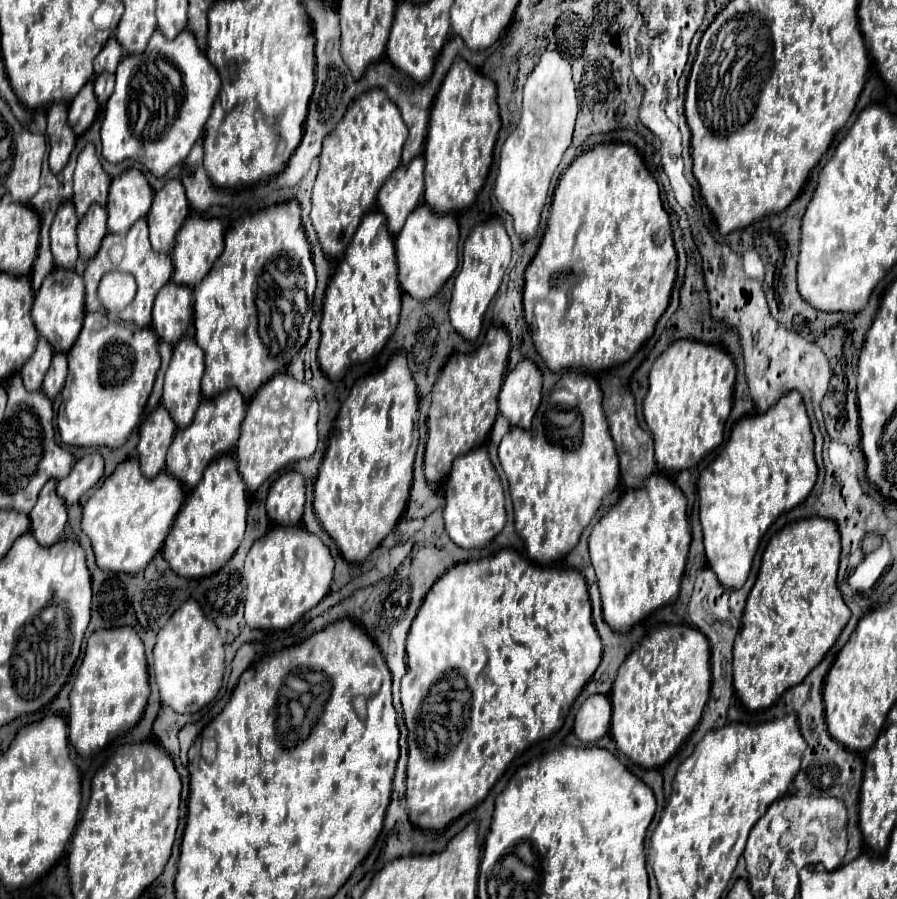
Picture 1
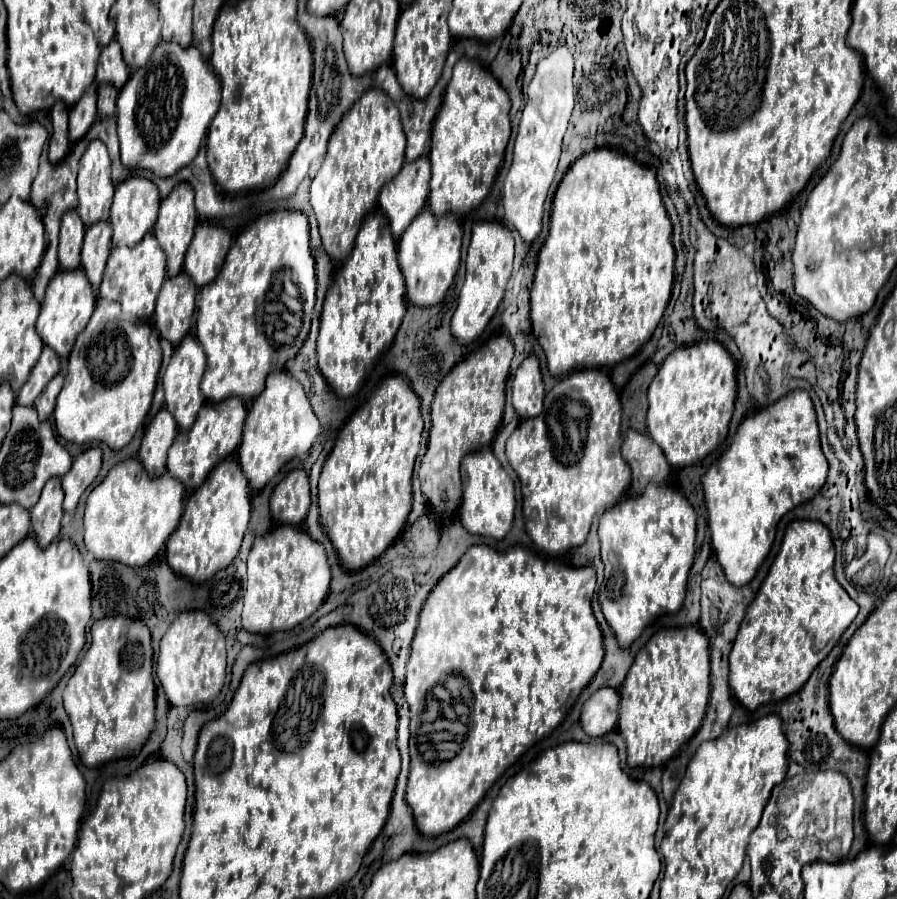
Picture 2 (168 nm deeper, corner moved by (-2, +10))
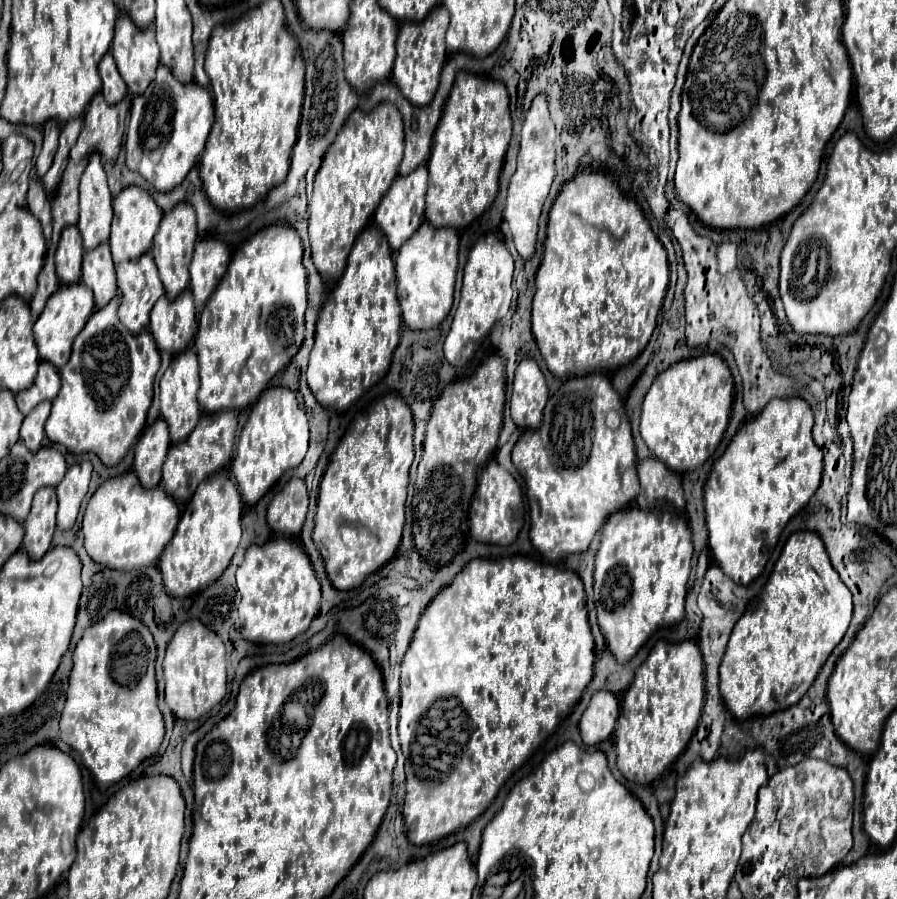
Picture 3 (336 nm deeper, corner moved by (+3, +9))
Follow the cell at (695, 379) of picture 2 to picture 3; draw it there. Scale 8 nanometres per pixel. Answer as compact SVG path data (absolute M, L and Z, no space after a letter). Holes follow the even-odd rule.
M703 354L697 358L671 364L665 372L657 374L641 406L641 436L653 456L663 460L673 472L699 468L719 446L731 414L733 402L733 376L727 362L719 354Z

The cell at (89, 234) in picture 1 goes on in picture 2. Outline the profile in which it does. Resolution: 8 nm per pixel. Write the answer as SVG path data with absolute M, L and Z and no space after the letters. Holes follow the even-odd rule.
M96 223L86 231L84 247L82 247L82 269L94 289L98 293L106 261L112 251L112 227L110 223Z

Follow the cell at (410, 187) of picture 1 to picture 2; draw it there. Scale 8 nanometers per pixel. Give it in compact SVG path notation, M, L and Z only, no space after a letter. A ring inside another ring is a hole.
M420 157L412 163L404 163L400 173L388 181L380 195L380 211L390 223L390 231L396 239L402 237L406 227L424 209L430 183L430 161Z

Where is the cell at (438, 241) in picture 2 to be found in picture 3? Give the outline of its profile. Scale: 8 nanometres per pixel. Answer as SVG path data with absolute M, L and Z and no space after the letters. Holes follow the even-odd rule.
M423 222L423 228L393 254L397 272L397 296L401 302L405 326L433 328L437 326L453 306L455 274L457 274L457 248L459 236L455 228L433 228Z

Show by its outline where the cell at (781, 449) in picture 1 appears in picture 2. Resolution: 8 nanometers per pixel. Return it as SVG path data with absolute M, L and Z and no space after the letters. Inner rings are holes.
M792 391L784 399L764 407L762 411L746 417L740 423L728 451L702 477L710 539L716 559L728 583L746 585L752 581L758 567L772 549L772 543L776 539L776 525L782 519L782 515L788 513L792 507L810 501L824 485L826 473L828 473L828 461L820 447L816 411L806 391Z

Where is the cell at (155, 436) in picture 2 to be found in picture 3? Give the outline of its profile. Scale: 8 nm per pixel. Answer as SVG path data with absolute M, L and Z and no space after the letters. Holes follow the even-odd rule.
M161 418L147 426L141 438L137 440L133 468L143 488L155 488L161 482L161 466L169 446L171 438L167 432L167 422Z

